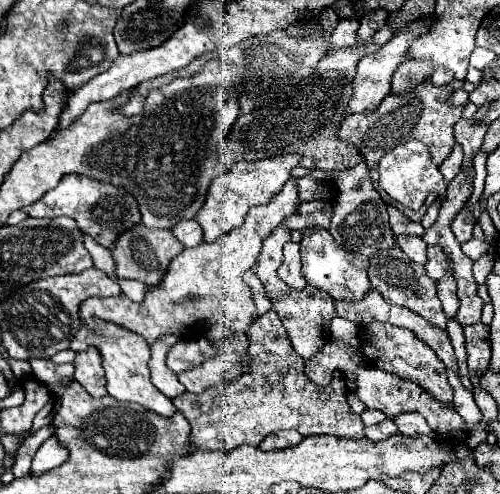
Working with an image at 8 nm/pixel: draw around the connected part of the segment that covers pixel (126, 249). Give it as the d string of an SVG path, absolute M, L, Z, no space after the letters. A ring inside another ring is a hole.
M140 225L140 227L134 227L132 231L128 231L128 235L122 235L116 241L116 247L112 249L112 255L114 255L114 261L116 261L118 277L138 279L146 287L156 287L164 279L170 261L180 251L184 251L184 245L172 235L172 231L152 231L144 225Z

